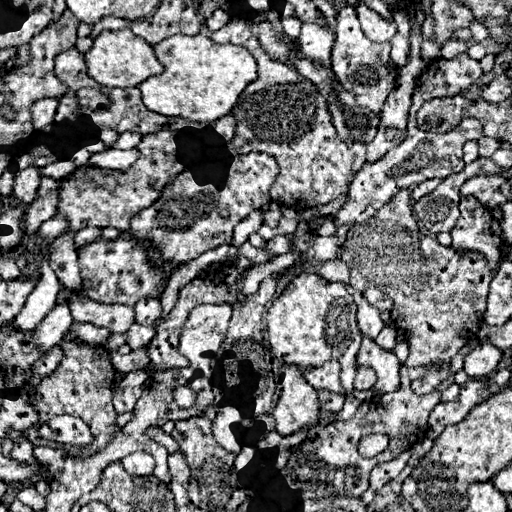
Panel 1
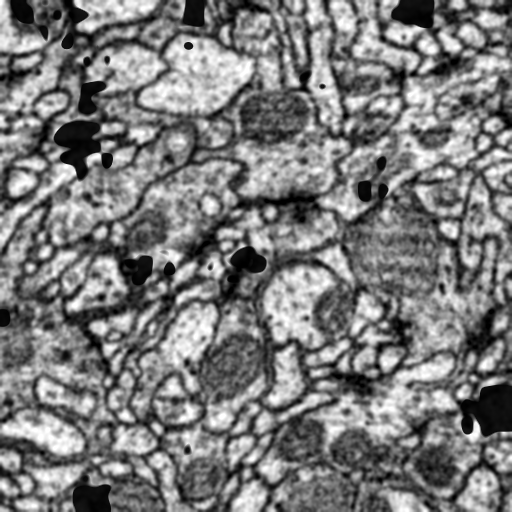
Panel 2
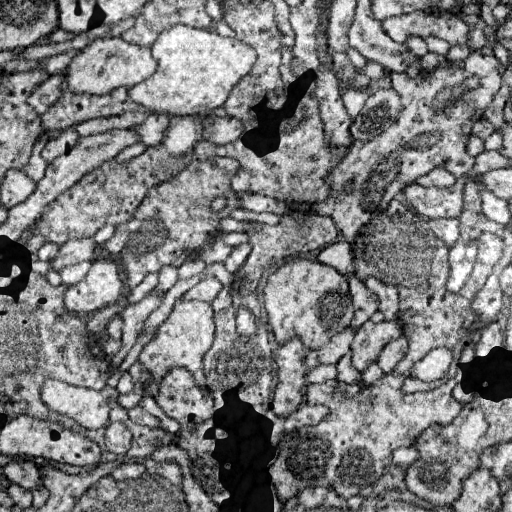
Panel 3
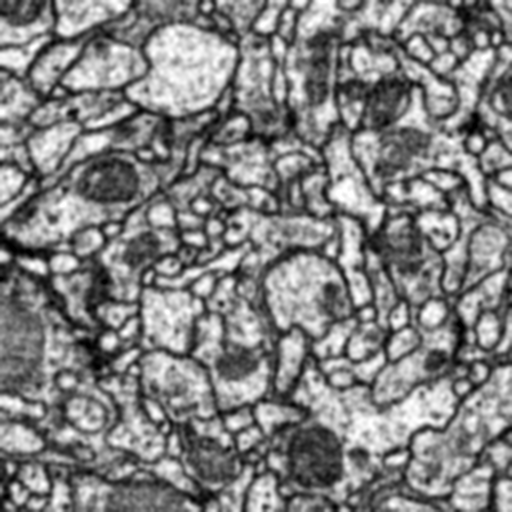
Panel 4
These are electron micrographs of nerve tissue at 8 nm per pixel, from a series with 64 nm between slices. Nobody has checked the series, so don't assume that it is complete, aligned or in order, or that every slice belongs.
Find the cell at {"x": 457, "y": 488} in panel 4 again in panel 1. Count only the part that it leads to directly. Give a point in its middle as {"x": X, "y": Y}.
{"x": 487, "y": 510}

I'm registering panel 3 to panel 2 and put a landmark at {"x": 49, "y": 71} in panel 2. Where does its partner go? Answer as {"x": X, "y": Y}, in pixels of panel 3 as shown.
{"x": 40, "y": 68}

